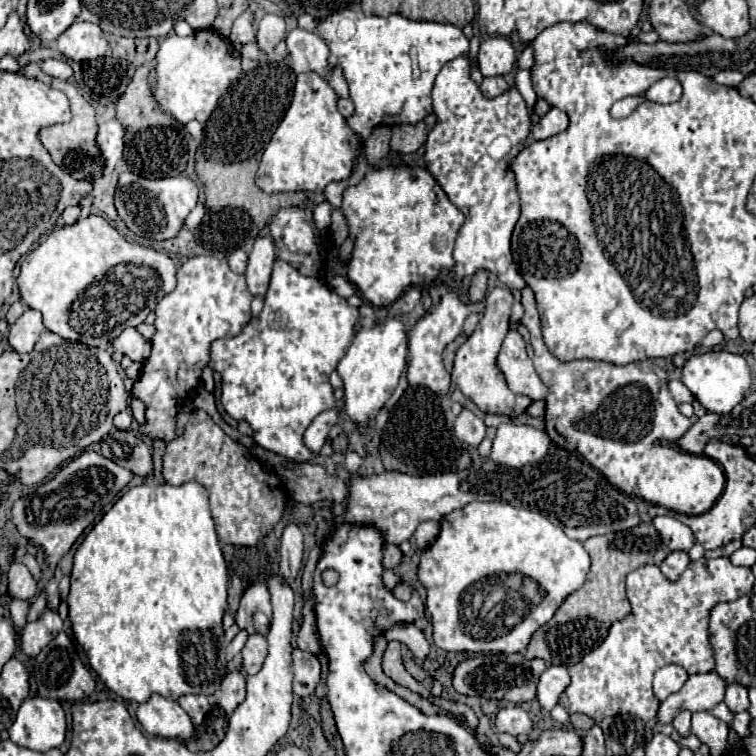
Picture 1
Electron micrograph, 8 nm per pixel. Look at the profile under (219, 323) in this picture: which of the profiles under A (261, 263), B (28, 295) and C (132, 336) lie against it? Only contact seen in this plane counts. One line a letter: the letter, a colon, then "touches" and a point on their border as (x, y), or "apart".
A: touches (247, 286)
B: touches (171, 290)
C: touches (149, 352)

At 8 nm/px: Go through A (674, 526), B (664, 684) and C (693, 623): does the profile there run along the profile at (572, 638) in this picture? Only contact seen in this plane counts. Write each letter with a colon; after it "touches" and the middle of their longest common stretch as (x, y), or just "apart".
A: touches (659, 535)
B: apart
C: touches (623, 616)

